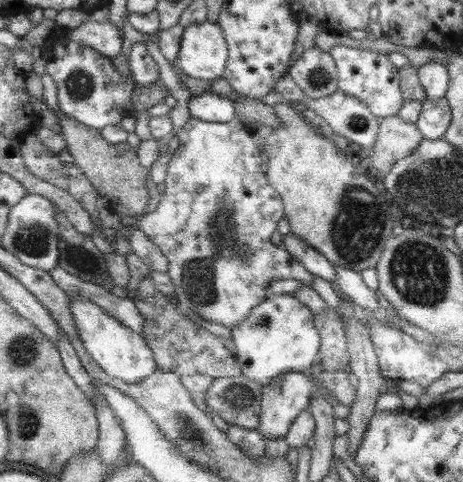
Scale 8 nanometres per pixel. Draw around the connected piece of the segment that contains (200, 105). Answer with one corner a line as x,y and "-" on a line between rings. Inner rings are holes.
212,92
192,96
189,100
189,113
194,119
224,124
235,123
238,119
236,103
230,101
230,98

